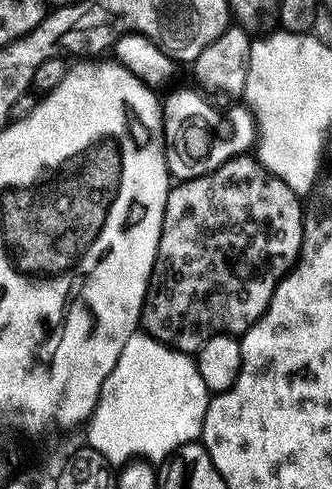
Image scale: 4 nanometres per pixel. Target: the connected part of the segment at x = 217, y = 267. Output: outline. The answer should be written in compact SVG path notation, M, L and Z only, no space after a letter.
M248 154L234 156L212 172L202 174L193 180L181 180L175 186L169 187L164 221L162 222L162 234L158 238L156 261L148 279L148 289L144 295L144 313L140 316L140 323L143 331L147 332L148 335L162 341L170 348L175 348L178 352L195 354L210 338L221 334L243 334L247 332L248 327L262 318L278 282L287 272L292 271L296 257L300 255L300 247L304 241L304 208L301 197L297 196L294 190L290 190L290 186L286 186L286 182L282 182L282 178L278 178L270 170L266 170L259 159L252 157L251 160L250 157L251 155Z

